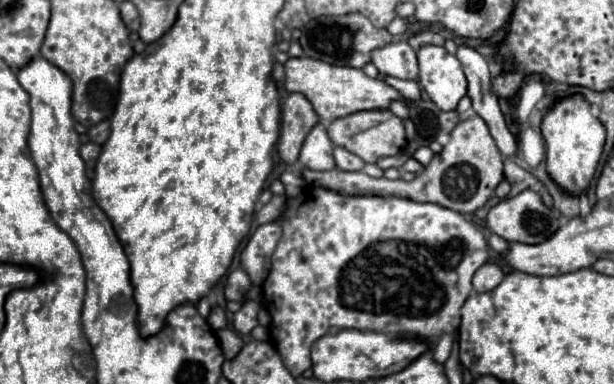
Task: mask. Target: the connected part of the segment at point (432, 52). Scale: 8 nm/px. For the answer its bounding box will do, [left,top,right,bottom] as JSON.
[417,45,467,111]

